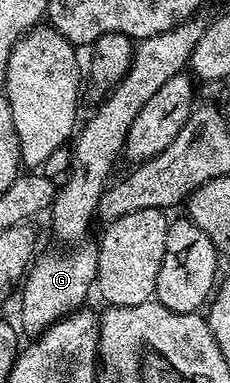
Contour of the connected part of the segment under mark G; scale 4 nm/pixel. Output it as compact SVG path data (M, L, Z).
M189 18L169 32L142 39L134 47L134 58L124 78L94 107L95 115L84 126L82 123L73 142L70 170L56 189L49 211L51 230L55 233L56 240L79 243L68 254L47 254L43 259L40 257L28 269L21 286L23 295L19 298L18 325L24 335L42 334L54 322L60 322L68 314L80 309L86 303L83 301L86 300L87 293L90 290L92 293L99 263L99 247L94 241L83 241L91 230L91 221L96 221L99 201L112 177L111 169L114 168L115 161L120 161L129 128L133 120L137 120L137 112L145 108L149 96L153 96L153 92L157 92L157 88L161 88L161 84L165 84L169 76L182 74L188 69L193 48L197 48L197 40L201 40L201 32L205 32L207 27L207 22L201 18Z

